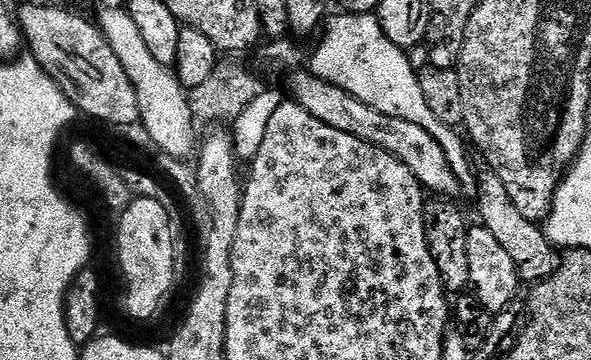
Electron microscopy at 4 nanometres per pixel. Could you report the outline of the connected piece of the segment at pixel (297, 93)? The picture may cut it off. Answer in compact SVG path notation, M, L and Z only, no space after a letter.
M311 69L293 70L287 75L287 78L288 90L292 93L289 94L291 101L296 102L306 112L310 112L310 116L314 116L314 120L322 120L322 124L326 124L330 128L338 128L338 132L358 136L358 140L369 142L390 152L390 156L394 156L402 164L406 164L406 168L410 168L410 172L414 172L414 176L429 195L435 196L437 199L459 199L462 187L458 176L454 176L454 172L450 168L450 160L446 160L442 146L438 144L438 140L434 140L434 136L430 136L430 132L426 132L426 128L422 128L418 124L410 124L410 120L386 116L382 112L370 108L370 104L362 104L362 100L358 100L354 96L350 96L350 92L342 92L342 88L322 80L317 74L312 73Z

